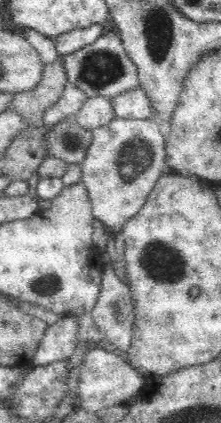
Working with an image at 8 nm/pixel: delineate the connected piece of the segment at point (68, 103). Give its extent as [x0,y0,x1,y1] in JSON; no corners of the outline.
[42,81,88,130]

